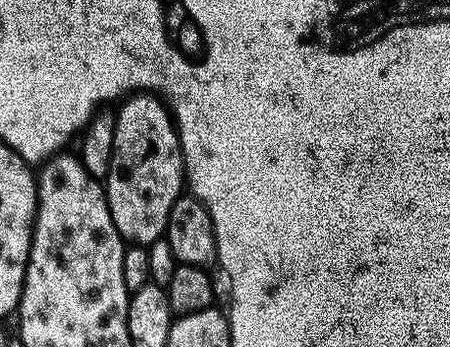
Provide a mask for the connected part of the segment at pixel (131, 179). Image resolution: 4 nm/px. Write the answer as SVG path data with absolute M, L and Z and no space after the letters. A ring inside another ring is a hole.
M131 94L121 102L118 108L120 109L115 114L114 151L111 153L110 171L104 178L107 206L110 207L110 217L120 237L129 244L148 248L155 241L163 238L170 202L182 196L182 191L176 186L181 189L186 183L180 138L167 106L155 94Z

